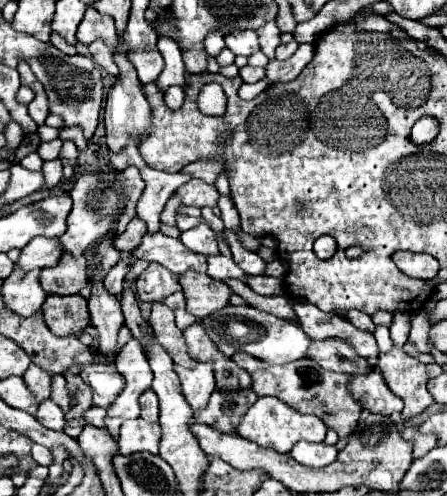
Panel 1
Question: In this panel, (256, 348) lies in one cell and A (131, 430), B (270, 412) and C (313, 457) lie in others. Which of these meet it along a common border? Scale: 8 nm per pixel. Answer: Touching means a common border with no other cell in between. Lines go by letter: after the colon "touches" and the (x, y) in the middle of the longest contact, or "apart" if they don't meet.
A: apart
B: apart
C: apart

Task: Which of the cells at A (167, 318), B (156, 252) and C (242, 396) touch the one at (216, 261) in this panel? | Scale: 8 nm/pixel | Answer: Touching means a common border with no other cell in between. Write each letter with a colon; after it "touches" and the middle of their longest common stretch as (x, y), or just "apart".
A: apart
B: touches (206, 264)
C: apart

